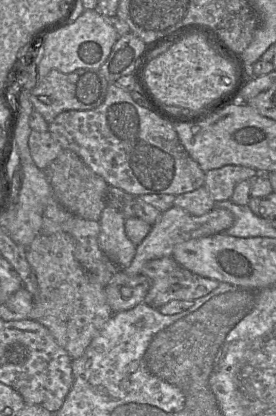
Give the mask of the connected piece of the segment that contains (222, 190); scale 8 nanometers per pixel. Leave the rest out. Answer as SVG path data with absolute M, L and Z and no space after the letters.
M225 165L207 171L204 186L215 202L227 201L231 199L237 183L257 175L257 170L250 167Z

